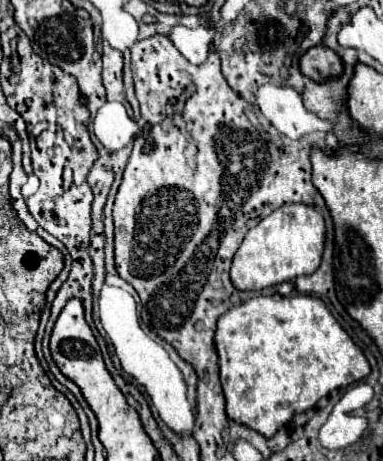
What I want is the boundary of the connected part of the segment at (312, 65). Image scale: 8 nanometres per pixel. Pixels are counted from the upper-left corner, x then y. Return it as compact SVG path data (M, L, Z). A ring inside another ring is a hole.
M316 45L310 47L298 61L300 65L300 73L314 79L314 81L324 81L328 77L336 77L342 73L342 61L340 57L324 47L324 45Z

